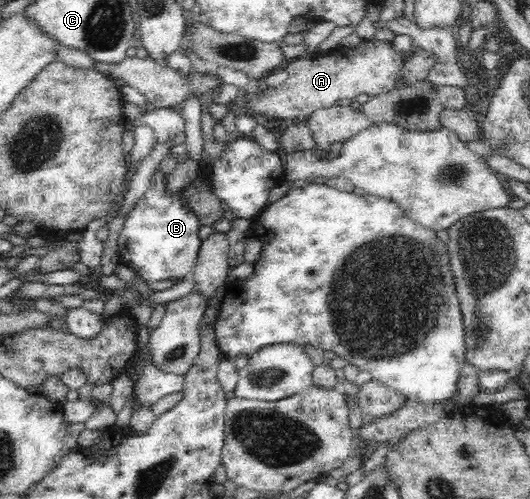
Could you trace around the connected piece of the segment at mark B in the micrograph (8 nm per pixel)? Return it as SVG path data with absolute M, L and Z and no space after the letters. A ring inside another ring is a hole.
M159 169L151 177L147 193L135 203L118 235L120 262L128 264L145 282L184 280L195 269L201 240L199 218L185 204L182 189L178 194L165 194L167 176Z

